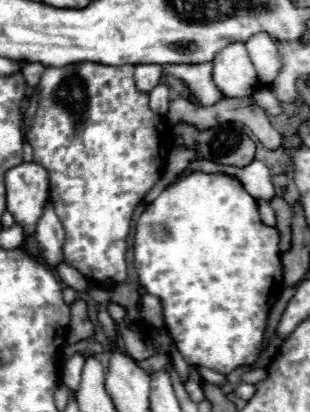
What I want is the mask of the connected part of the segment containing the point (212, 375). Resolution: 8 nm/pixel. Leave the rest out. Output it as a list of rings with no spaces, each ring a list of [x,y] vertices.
[[[197,366],[197,370],[201,372],[201,376],[203,376],[205,382],[211,382],[211,384],[217,384],[217,386],[225,384],[225,376],[223,374],[219,374],[215,370],[209,370],[209,368],[203,368],[203,366]]]

